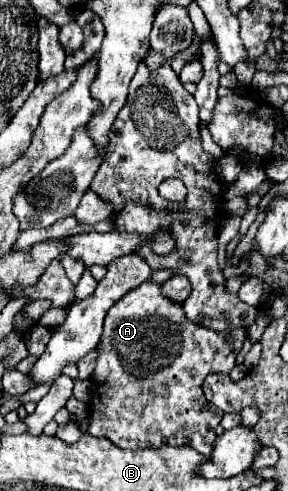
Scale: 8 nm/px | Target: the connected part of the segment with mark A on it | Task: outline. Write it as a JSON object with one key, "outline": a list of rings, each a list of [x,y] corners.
{"outline":[[[146,281],[138,285],[134,291],[126,293],[106,315],[104,333],[98,347],[98,365],[90,379],[93,388],[88,433],[94,437],[106,437],[122,449],[188,445],[204,457],[210,455],[216,439],[216,427],[224,413],[206,403],[206,397],[202,395],[202,381],[210,373],[230,373],[230,369],[236,365],[236,355],[242,349],[244,339],[246,329],[242,327],[218,333],[192,323],[186,319],[182,305],[170,301],[162,293],[160,283]]]}

